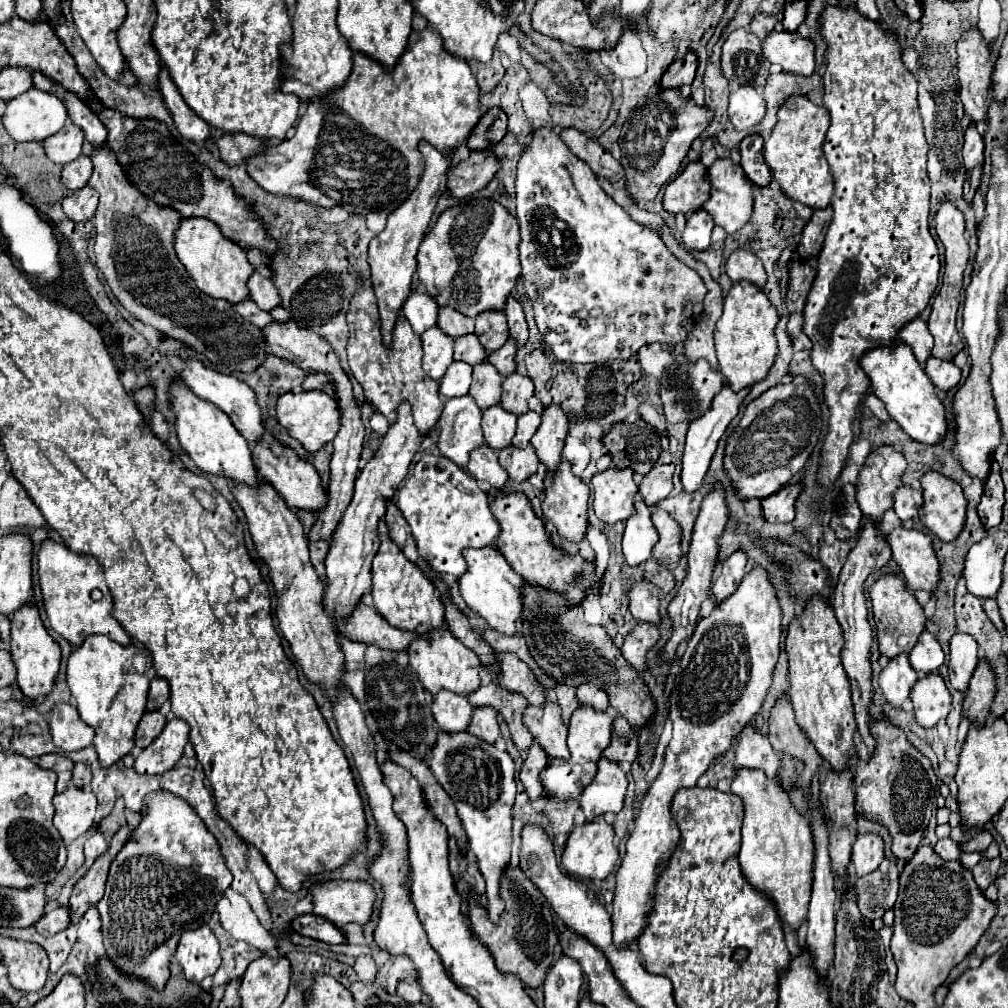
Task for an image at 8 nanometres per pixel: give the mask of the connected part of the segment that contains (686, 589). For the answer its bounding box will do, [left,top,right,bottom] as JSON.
[662,486,728,664]

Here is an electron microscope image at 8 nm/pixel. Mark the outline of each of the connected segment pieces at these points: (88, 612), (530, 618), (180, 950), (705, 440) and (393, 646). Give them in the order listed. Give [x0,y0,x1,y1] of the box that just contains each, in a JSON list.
[[38,540,132,648],[522,584,656,762],[176,924,220,984],[682,386,750,492],[336,602,418,652]]

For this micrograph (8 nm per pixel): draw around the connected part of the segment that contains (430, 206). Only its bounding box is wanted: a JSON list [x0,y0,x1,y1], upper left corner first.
[368,142,450,346]

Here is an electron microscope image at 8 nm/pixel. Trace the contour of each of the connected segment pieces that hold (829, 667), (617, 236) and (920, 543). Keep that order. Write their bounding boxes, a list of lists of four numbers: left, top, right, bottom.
[[784,596,856,770],[516,126,706,364],[888,528,940,592]]

